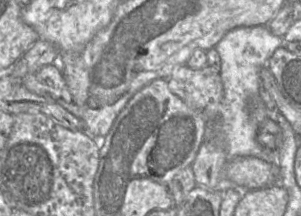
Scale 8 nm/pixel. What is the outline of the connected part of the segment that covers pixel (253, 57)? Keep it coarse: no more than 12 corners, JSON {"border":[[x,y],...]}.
{"border":[[267,26],[238,27],[214,47],[221,61],[220,131],[228,160],[279,166],[256,139],[270,113],[260,71],[284,40]]}

